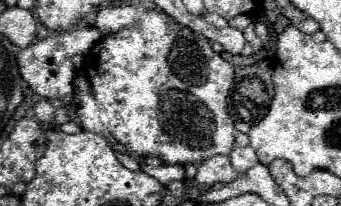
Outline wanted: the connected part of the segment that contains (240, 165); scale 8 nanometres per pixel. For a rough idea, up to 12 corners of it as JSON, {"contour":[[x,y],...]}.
{"contour":[[235,147],[229,155],[233,167],[245,173],[257,165],[253,147]]}

